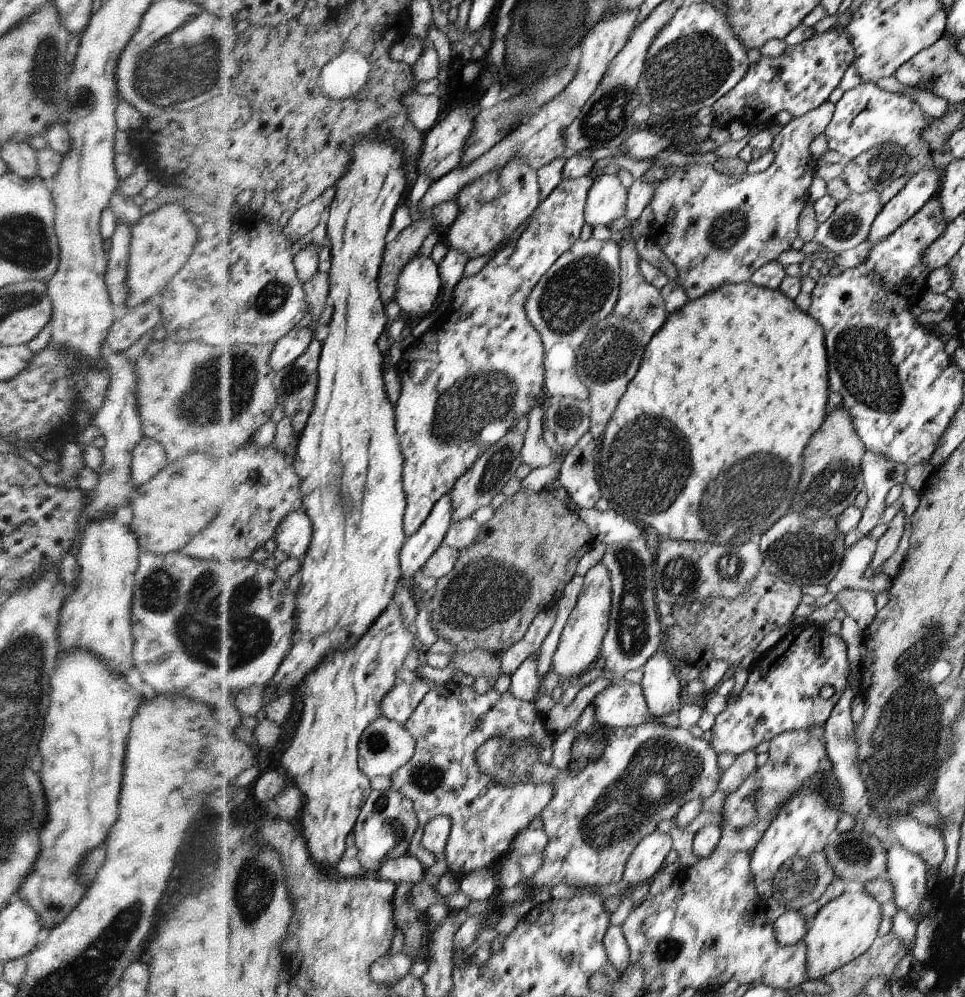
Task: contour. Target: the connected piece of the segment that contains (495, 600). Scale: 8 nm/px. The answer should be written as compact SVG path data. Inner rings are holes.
M520 489L513 496L507 497L502 505L494 511L494 516L488 522L481 526L478 533L478 538L472 543L472 546L461 550L461 558L457 568L442 578L436 588L435 597L430 602L430 610L432 618L434 618L434 628L438 630L438 637L450 640L454 645L462 651L472 651L474 648L482 648L488 652L496 652L502 654L506 650L515 646L522 638L527 635L527 631L532 626L536 617L544 610L547 610L550 604L554 602L554 596L558 590L562 590L568 582L574 578L576 567L581 558L591 550L592 536L590 536L589 526L579 517L579 514L568 503L567 500L557 500L548 490L540 492L530 492L529 490Z

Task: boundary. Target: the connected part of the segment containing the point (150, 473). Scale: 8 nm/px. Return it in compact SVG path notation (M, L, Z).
M144 437L140 444L133 450L131 458L132 486L139 486L150 482L158 472L162 472L167 466L164 446L157 440Z

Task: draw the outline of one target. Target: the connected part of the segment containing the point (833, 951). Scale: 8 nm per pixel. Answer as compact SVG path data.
M863 889L842 893L838 898L827 902L816 913L806 936L802 938L808 950L808 980L822 980L861 954L869 952L878 937L881 916L882 904Z

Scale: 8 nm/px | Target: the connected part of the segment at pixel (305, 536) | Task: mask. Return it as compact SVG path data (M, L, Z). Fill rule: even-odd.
M305 508L297 510L279 526L277 534L279 550L289 557L296 557L303 561L312 546L314 533L313 520L308 516Z

